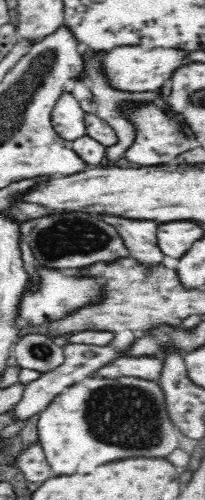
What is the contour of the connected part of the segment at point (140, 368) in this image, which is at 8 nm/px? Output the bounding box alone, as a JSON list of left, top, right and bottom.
[95,356,163,382]

